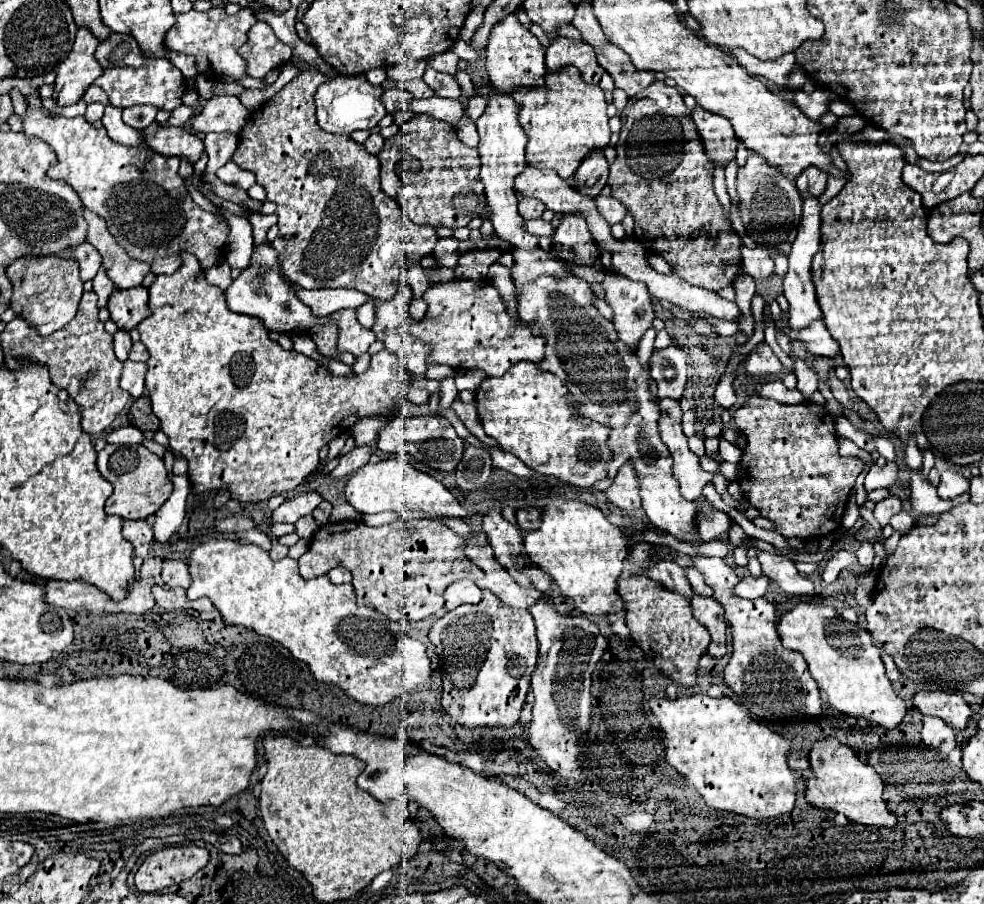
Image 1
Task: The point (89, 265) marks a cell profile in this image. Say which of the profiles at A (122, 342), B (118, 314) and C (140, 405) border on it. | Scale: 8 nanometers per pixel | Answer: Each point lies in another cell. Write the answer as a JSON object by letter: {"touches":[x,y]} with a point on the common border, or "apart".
{"A":"apart","B":"apart","C":"apart"}

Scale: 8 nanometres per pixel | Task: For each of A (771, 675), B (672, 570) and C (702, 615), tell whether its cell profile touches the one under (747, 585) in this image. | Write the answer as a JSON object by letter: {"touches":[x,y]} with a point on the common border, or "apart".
{"A":{"touches":[743,597]},"B":"apart","C":"apart"}

